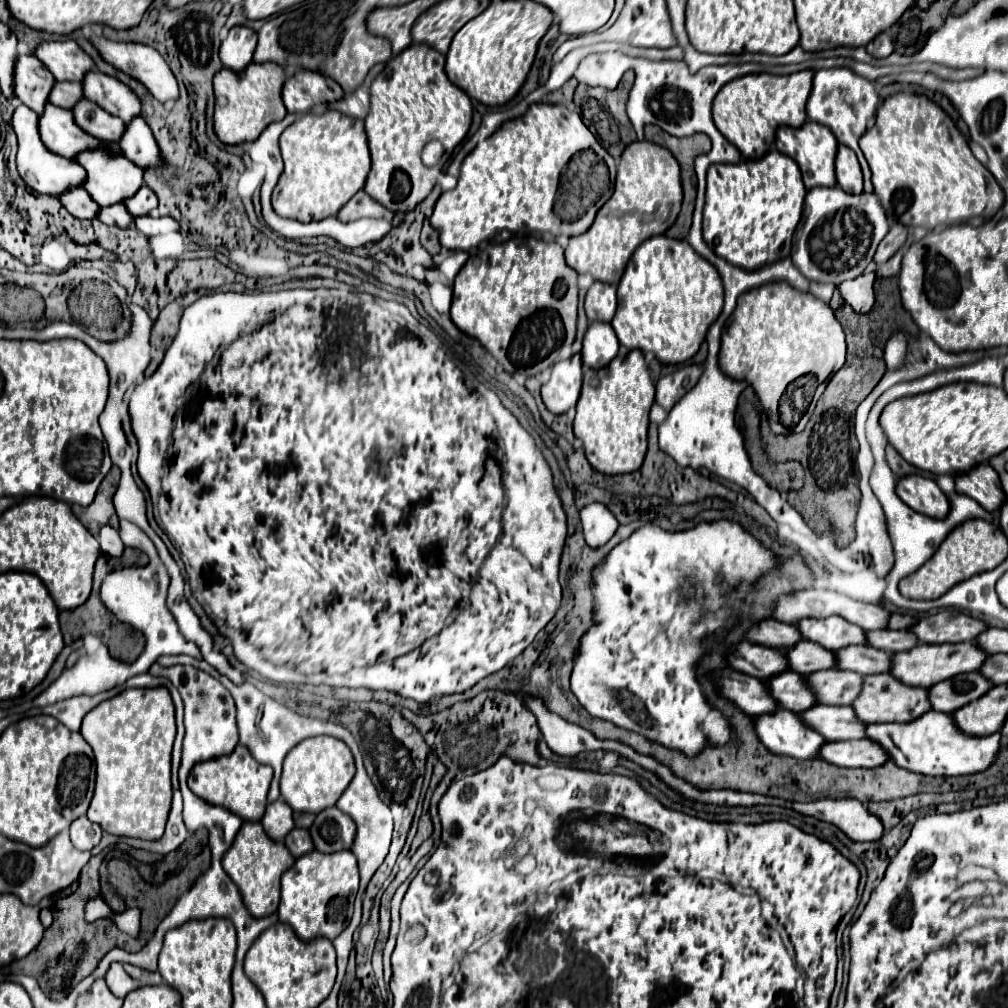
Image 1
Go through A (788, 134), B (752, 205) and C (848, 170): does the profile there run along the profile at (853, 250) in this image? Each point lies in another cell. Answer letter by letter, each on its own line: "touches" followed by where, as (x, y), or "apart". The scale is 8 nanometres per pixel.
A: touches (822, 186)
B: touches (798, 224)
C: touches (847, 191)

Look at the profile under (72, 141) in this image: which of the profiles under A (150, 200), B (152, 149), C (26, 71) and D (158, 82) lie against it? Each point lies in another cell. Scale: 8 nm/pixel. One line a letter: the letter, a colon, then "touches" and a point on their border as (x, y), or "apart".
A: apart
B: touches (120, 147)
C: touches (44, 110)
D: apart

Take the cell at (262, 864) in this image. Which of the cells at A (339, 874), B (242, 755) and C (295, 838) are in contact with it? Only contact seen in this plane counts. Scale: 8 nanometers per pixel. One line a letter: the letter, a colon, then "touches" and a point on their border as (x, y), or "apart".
A: touches (279, 885)
B: touches (252, 821)
C: touches (288, 849)

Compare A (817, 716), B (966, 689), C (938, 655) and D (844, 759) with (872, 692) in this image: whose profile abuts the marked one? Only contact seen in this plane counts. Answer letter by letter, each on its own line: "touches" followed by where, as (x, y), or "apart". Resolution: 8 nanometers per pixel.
A: touches (857, 715)
B: touches (929, 700)
C: touches (907, 683)
D: apart

